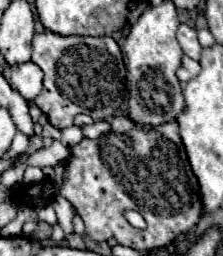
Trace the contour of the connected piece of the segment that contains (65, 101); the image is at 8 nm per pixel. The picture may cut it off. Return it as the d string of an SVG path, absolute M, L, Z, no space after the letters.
M50 30L34 34L32 62L44 72L44 88L34 98L34 104L60 130L72 126L76 114L108 120L120 108L120 86L126 82L126 68L122 52L110 36L60 36Z

